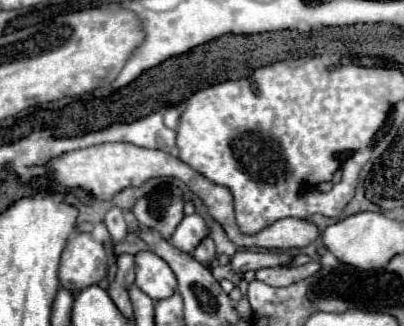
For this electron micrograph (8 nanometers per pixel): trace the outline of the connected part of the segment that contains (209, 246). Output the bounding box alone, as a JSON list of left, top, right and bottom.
[193,238,215,266]

